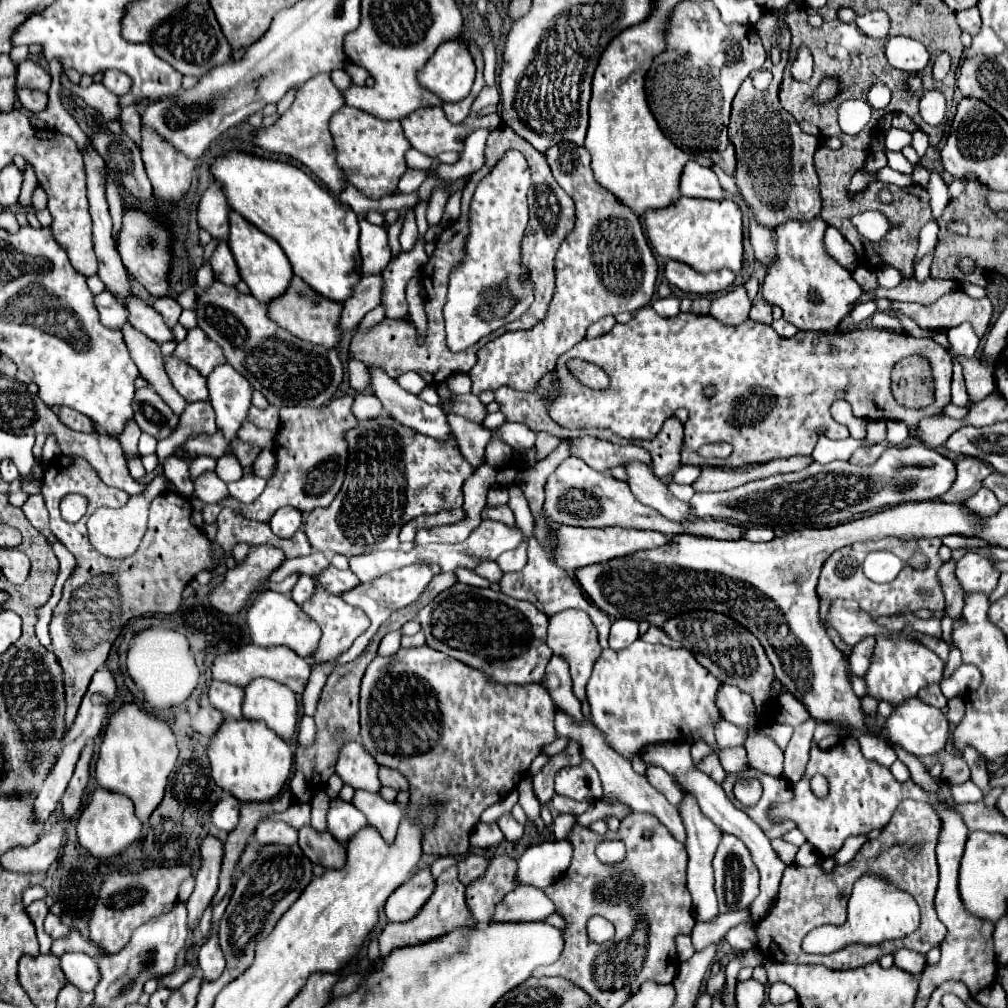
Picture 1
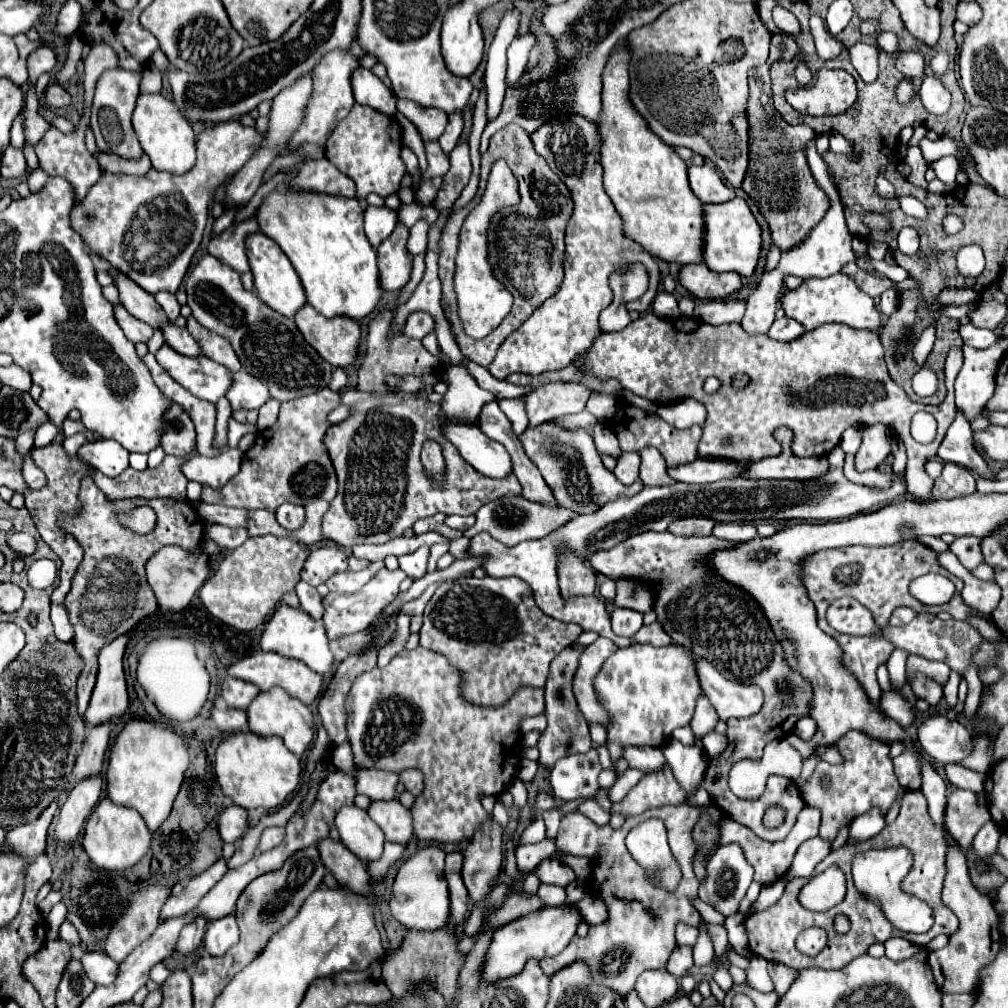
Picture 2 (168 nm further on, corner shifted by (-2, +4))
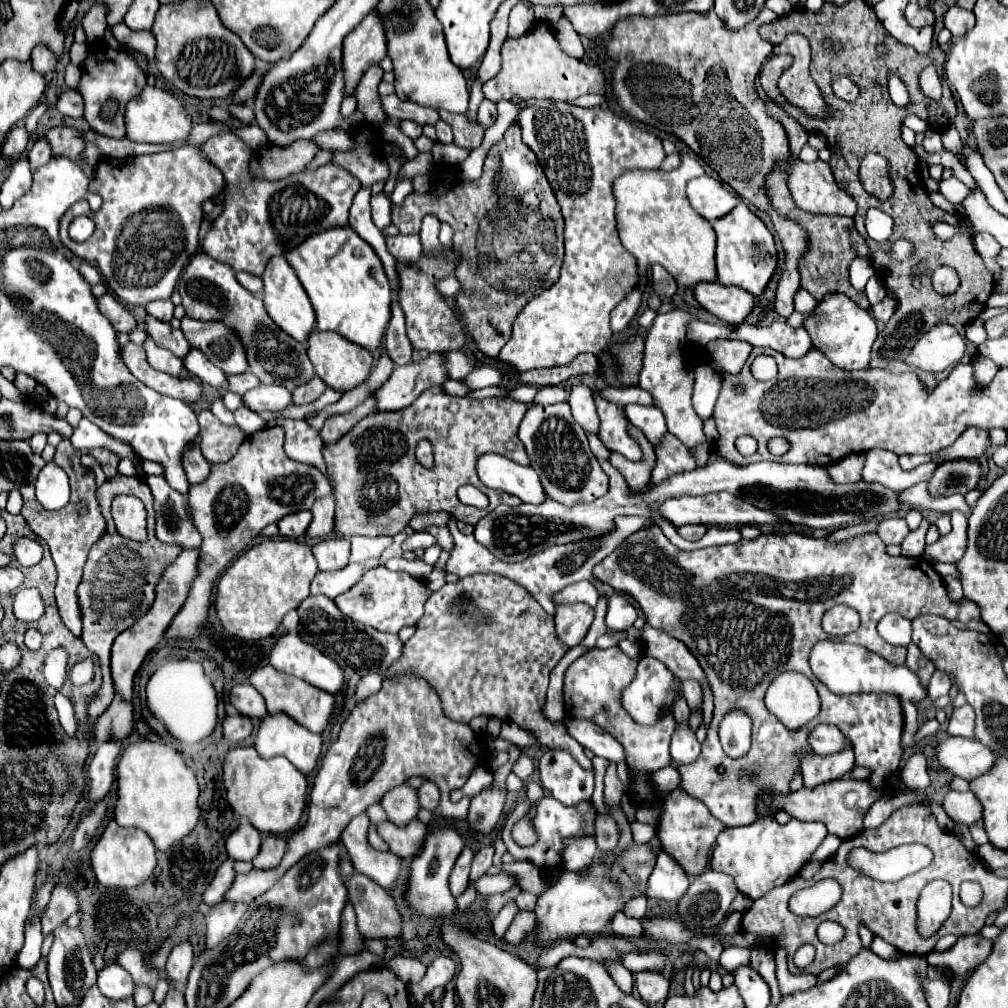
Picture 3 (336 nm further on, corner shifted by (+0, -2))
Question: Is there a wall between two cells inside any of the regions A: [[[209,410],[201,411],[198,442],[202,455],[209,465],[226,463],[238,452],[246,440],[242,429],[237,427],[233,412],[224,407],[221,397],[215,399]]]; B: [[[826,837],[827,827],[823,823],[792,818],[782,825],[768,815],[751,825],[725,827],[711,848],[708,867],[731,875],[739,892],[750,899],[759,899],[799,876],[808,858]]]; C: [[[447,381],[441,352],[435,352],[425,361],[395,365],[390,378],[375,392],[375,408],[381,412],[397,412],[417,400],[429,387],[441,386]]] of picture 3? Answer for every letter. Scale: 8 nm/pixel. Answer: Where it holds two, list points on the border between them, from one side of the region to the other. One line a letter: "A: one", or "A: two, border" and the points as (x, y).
A: two, border (208, 410), (223, 424), (236, 426)
B: one
C: one

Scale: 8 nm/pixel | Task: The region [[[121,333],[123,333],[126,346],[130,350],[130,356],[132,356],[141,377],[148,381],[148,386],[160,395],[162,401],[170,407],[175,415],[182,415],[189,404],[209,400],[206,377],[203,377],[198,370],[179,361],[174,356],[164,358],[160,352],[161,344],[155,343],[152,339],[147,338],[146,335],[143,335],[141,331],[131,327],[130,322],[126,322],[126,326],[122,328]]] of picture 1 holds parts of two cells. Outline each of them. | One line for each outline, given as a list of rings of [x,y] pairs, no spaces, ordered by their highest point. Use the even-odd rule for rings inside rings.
[[[126,322],[121,333],[141,377],[148,381],[148,386],[160,395],[175,415],[182,415],[189,403],[172,386],[166,373],[165,358],[160,352],[161,344],[155,343],[141,331],[131,327],[130,322]]]
[[[174,356],[165,358],[165,368],[172,386],[189,404],[209,400],[206,377],[194,367],[179,361]]]

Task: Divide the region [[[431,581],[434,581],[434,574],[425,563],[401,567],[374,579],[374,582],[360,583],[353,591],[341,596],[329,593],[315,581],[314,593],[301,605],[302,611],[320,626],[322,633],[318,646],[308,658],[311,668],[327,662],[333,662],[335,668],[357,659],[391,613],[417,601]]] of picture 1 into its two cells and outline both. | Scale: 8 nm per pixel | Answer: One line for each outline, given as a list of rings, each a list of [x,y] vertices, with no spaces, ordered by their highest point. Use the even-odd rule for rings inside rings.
[[[419,563],[401,567],[401,569],[394,570],[390,572],[390,574],[382,575],[382,577],[374,579],[374,582],[360,583],[360,585],[355,587],[353,591],[348,591],[345,595],[341,595],[341,599],[344,599],[344,601],[349,603],[350,606],[364,611],[367,618],[370,619],[371,624],[370,627],[366,629],[366,632],[356,638],[347,653],[342,654],[338,659],[335,659],[333,662],[333,668],[345,665],[345,663],[349,663],[349,661],[354,661],[359,655],[362,655],[362,652],[366,650],[366,646],[370,643],[372,636],[376,634],[380,625],[386,622],[391,613],[417,601],[417,599],[420,598],[421,593],[423,593],[424,589],[426,589],[431,581],[434,581],[434,574],[433,571],[431,571],[430,566],[427,566],[425,563]]]
[[[317,581],[314,584],[314,593],[312,593],[312,596],[307,601],[304,601],[301,609],[320,626],[322,633],[318,646],[315,647],[312,656],[308,658],[311,668],[323,663],[334,662],[340,655],[347,653],[356,638],[366,632],[366,629],[371,624],[370,619],[367,618],[364,611],[350,606],[344,599],[341,599],[341,596],[329,593]]]

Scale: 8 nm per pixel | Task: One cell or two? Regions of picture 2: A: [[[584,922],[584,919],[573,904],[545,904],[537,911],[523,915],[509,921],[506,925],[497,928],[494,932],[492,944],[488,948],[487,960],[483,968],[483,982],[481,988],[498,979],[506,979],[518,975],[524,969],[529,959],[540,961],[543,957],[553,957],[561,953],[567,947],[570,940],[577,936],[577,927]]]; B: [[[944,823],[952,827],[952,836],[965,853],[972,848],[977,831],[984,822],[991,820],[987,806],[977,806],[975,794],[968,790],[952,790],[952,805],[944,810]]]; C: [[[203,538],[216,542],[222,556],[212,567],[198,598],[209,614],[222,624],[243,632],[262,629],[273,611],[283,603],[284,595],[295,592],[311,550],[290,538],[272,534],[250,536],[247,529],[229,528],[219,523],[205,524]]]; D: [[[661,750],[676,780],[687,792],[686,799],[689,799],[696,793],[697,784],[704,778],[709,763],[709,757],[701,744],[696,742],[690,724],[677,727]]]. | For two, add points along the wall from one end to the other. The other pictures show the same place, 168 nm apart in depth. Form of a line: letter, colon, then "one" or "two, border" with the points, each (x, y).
A: one
B: one
C: two, border (250, 536), (236, 548), (222, 552)
D: two, border (671, 738), (675, 737), (683, 743), (696, 742)

